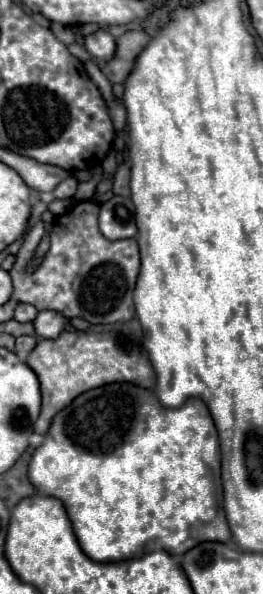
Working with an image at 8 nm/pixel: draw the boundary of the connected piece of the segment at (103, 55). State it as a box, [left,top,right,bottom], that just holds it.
[84,31,116,61]

